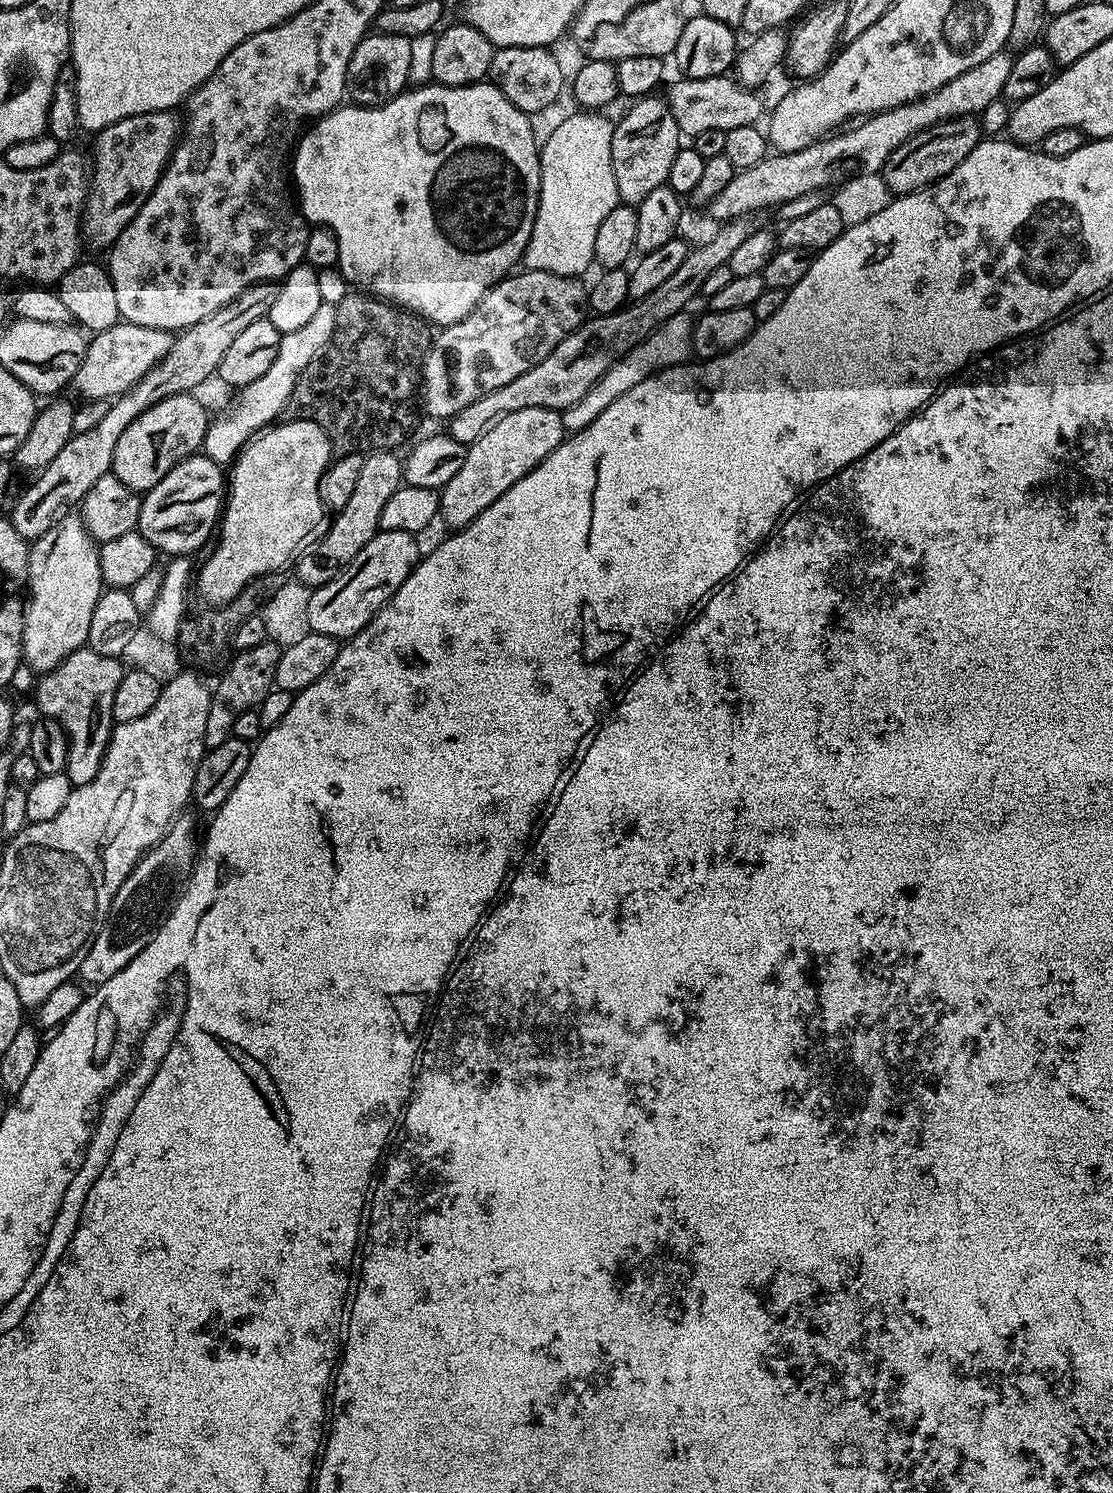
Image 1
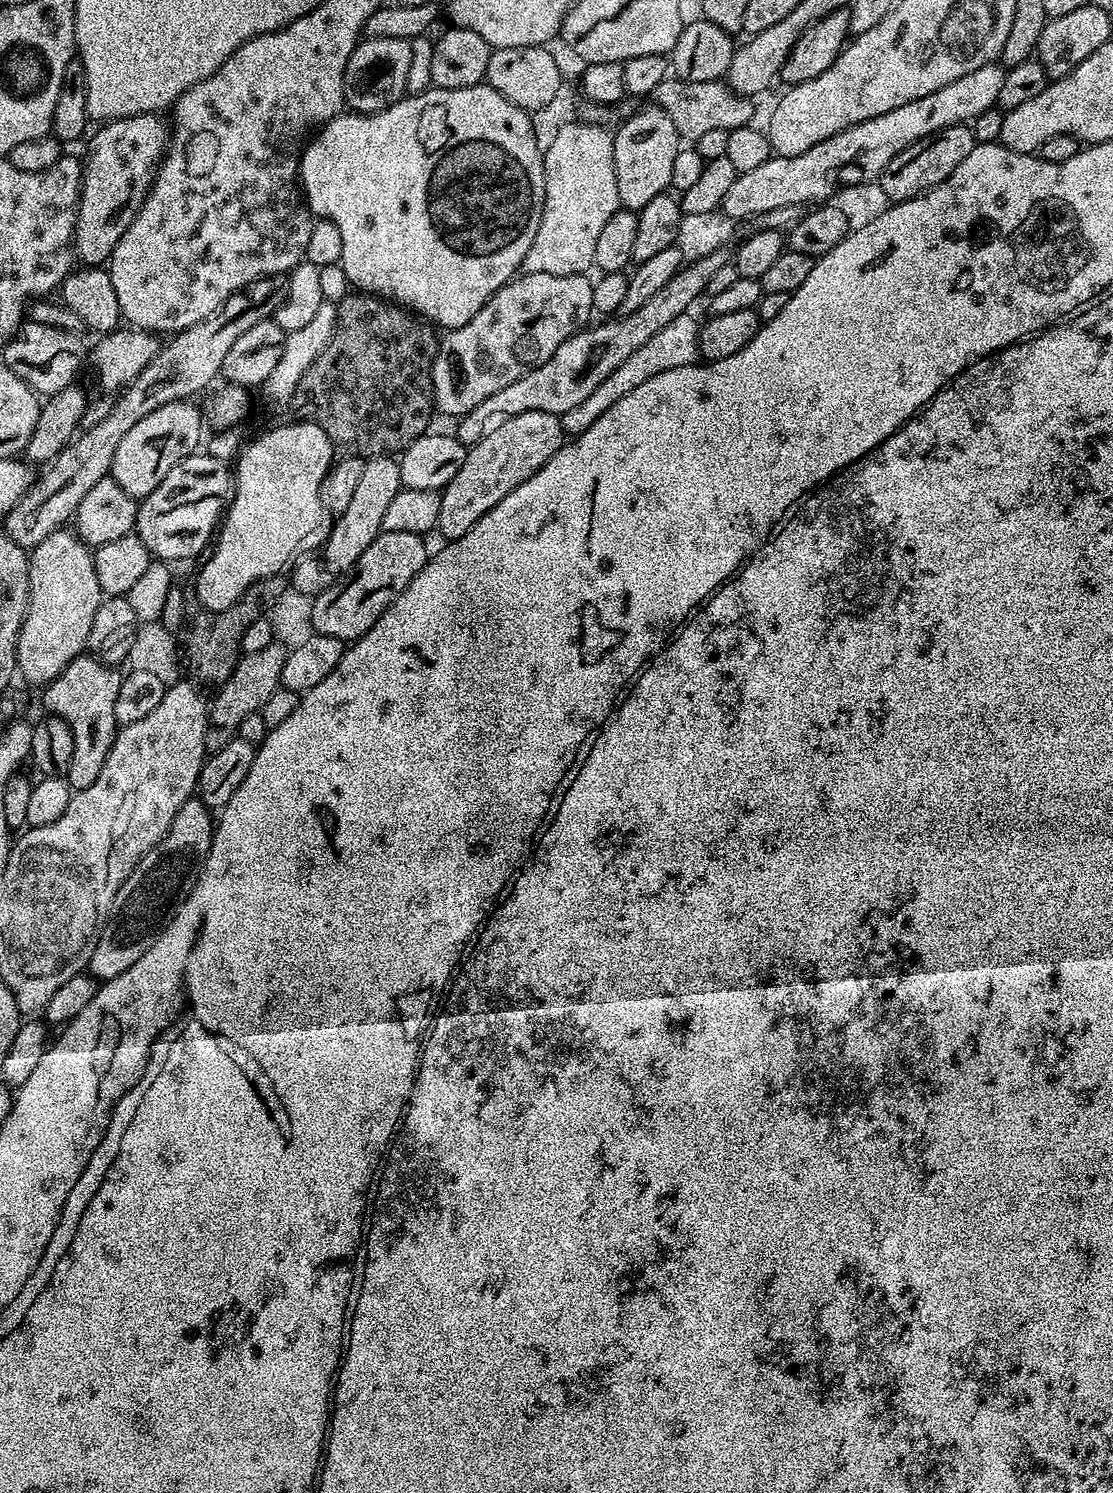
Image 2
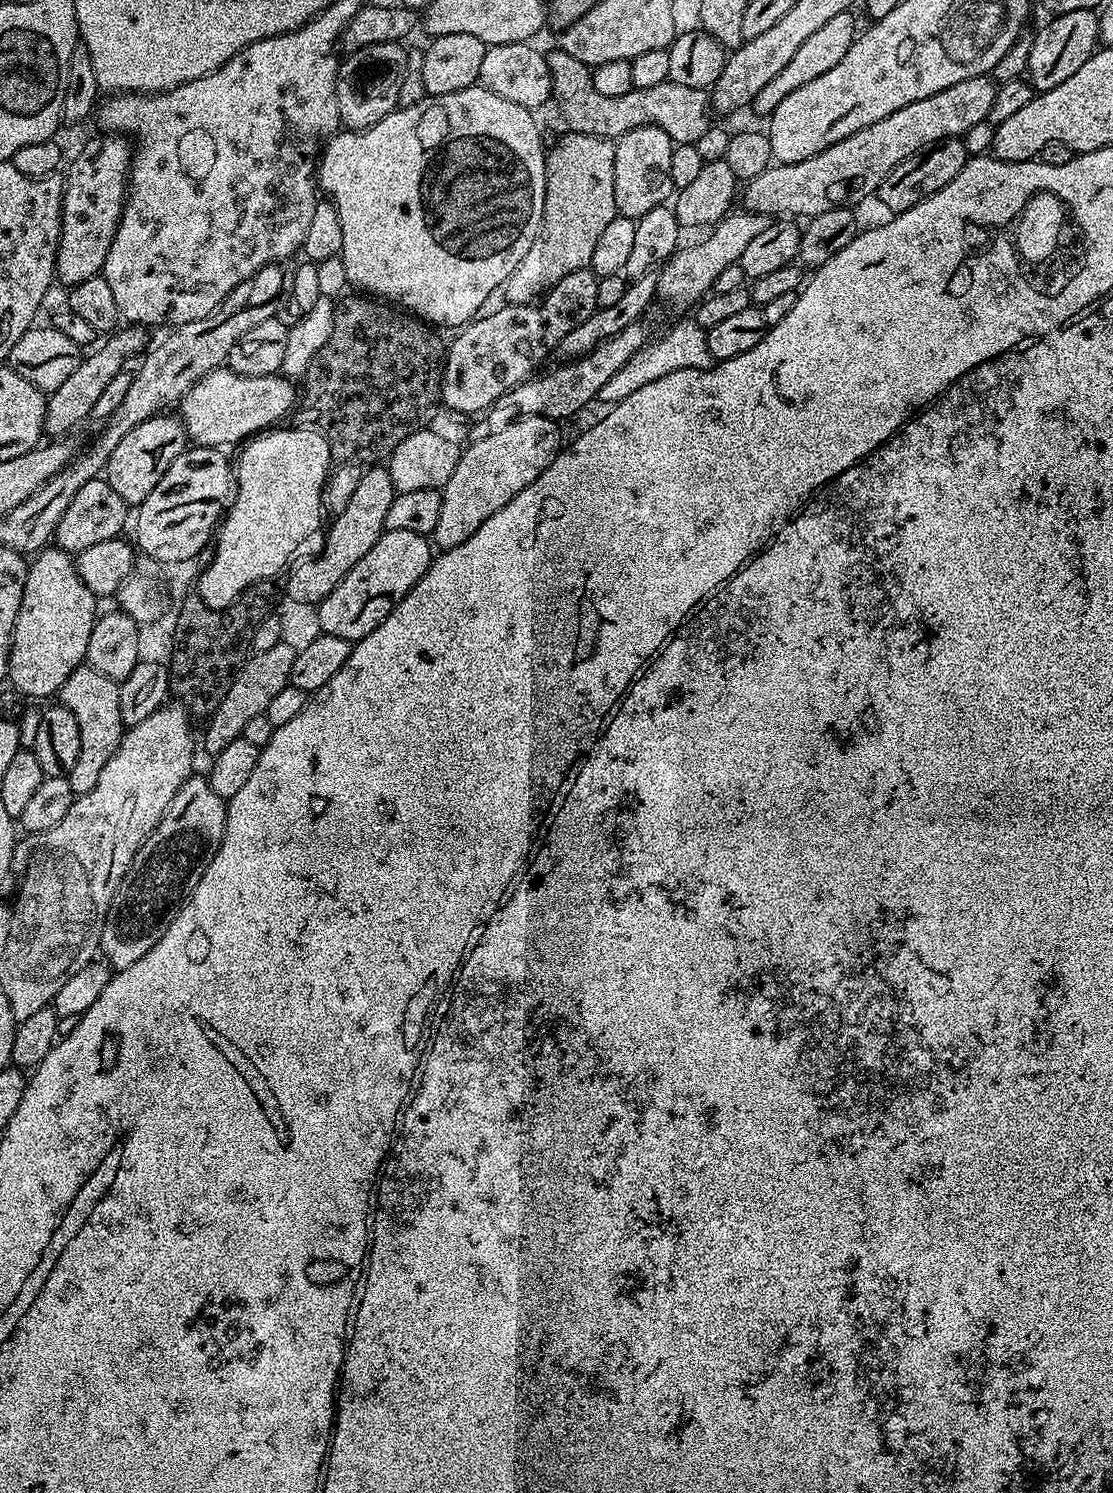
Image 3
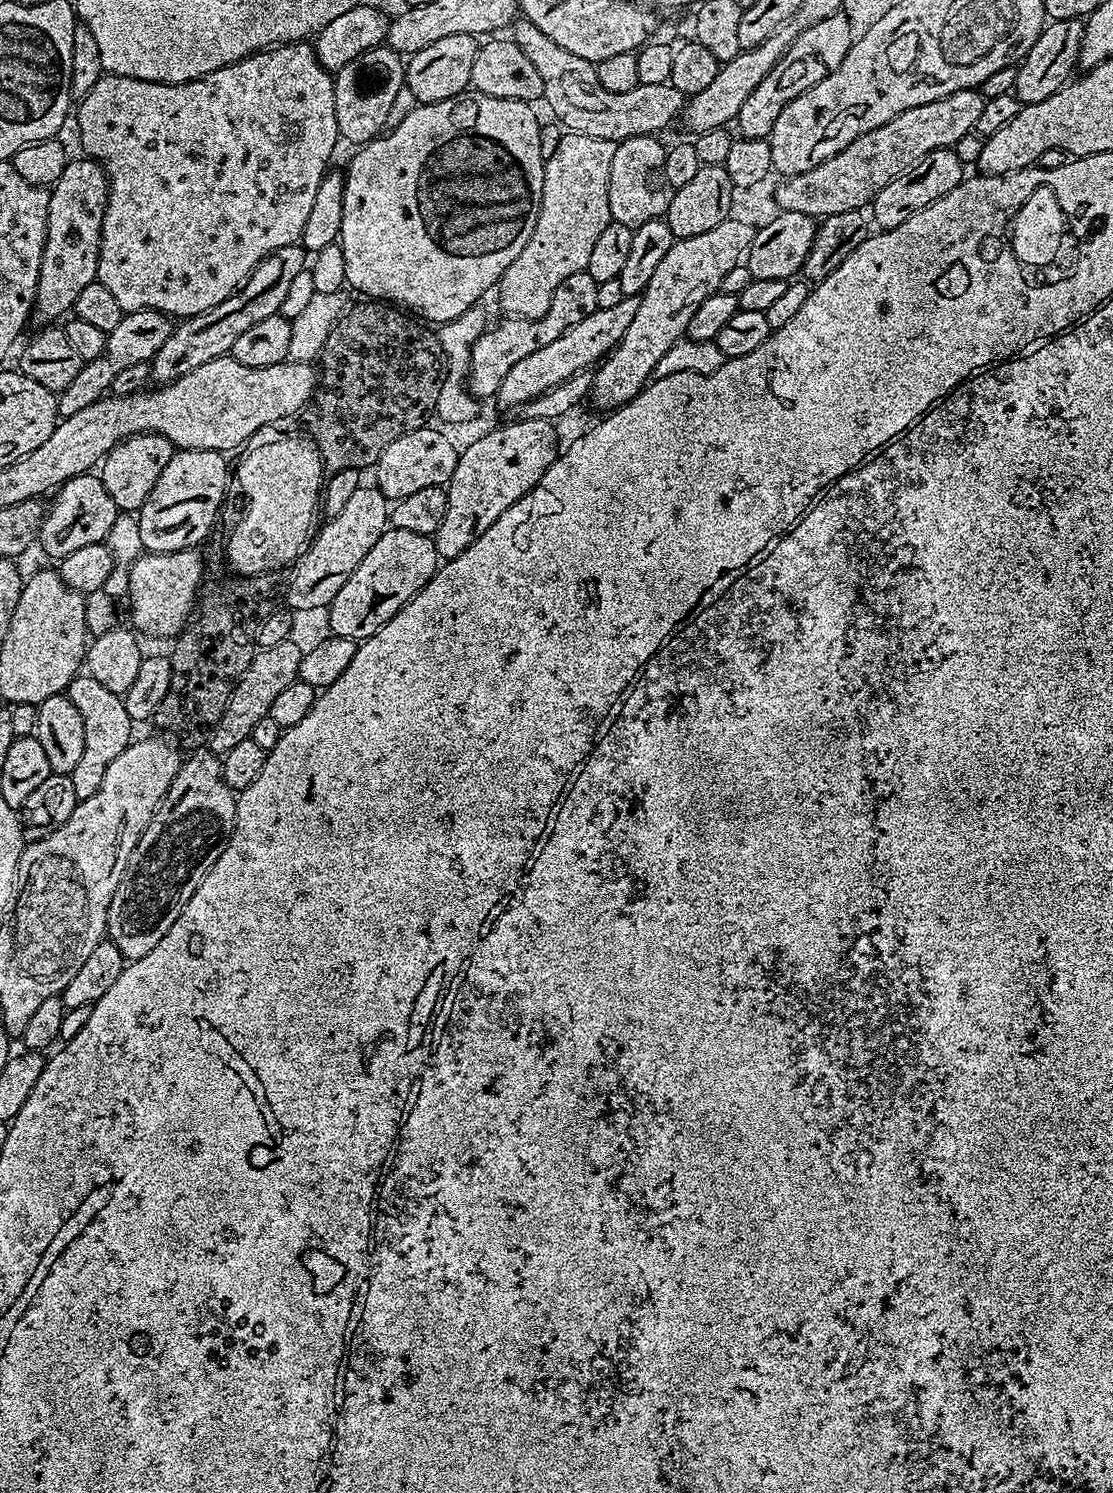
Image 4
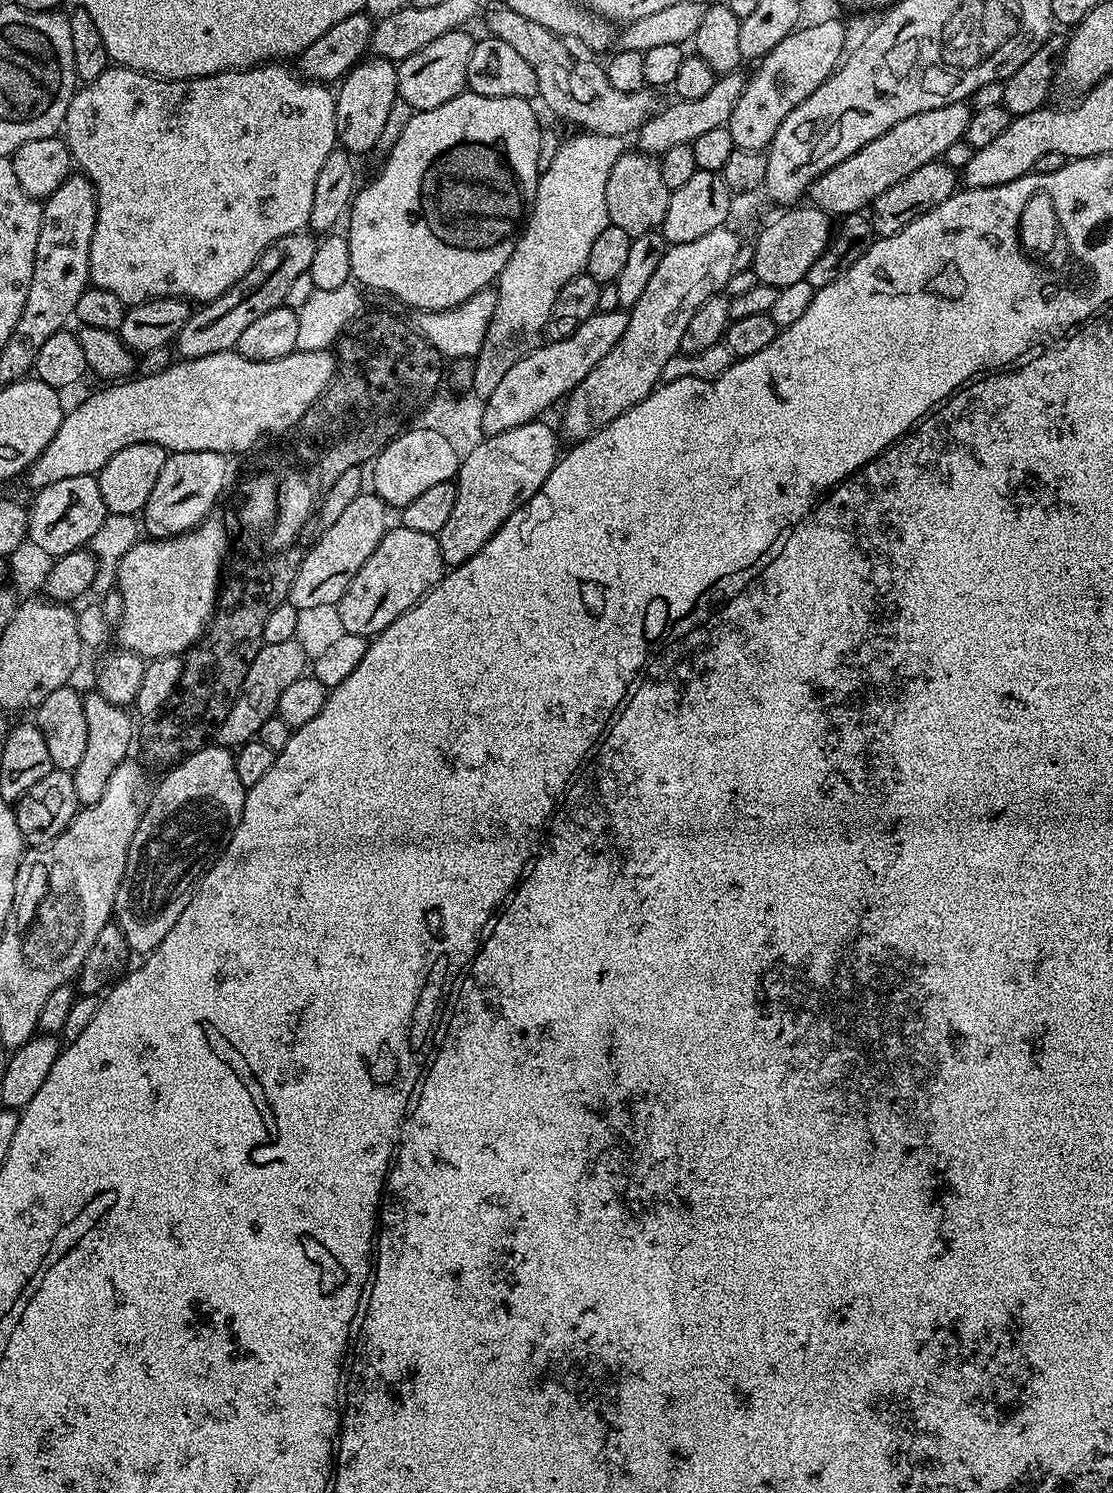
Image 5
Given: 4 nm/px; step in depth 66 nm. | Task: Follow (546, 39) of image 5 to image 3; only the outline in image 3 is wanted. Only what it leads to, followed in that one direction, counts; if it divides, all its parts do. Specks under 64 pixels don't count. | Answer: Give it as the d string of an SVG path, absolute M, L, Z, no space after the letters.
M563 50L555 51L547 53L552 75L552 95L554 104L560 107L560 112L571 131L581 132L587 136L618 138L630 130L653 124L666 130L673 145L678 145L695 144L710 127L710 96L703 88L678 86L678 82L669 79L658 86L632 88L630 94L610 98L594 90L592 68L589 65L578 62L578 58L566 54Z

